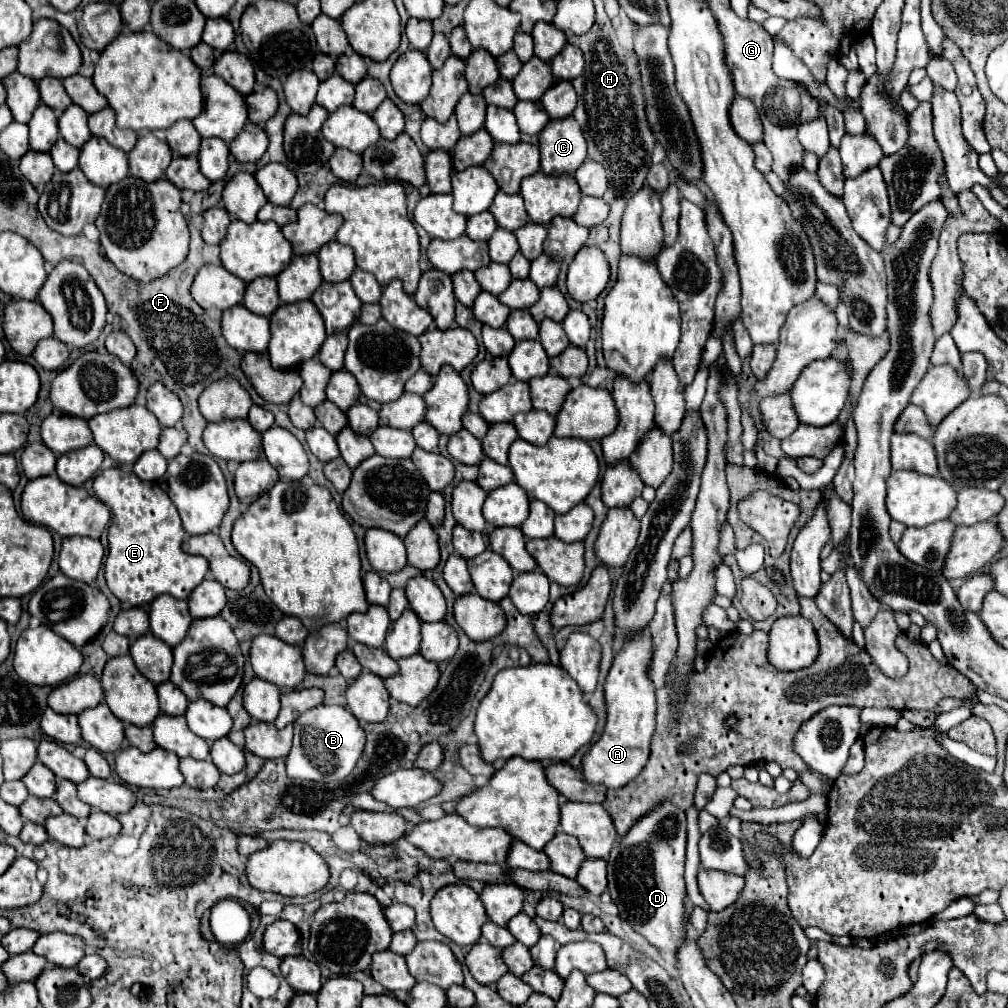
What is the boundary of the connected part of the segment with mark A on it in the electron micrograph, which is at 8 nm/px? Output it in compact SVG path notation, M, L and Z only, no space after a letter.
M648 629L626 639L620 651L614 655L612 669L604 683L606 703L606 727L604 733L588 753L582 757L582 779L592 785L604 785L606 789L618 789L630 783L646 765L650 755L650 737L656 725L656 697L650 679L646 677L646 663L650 663L650 635Z

